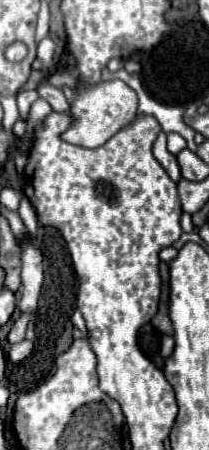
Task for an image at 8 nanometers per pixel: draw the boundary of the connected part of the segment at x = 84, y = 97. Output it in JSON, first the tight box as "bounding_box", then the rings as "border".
{"bounding_box":[61,79,137,147],"border":[[[121,79],[101,81],[93,87],[77,91],[77,99],[71,105],[71,115],[75,123],[61,135],[65,141],[81,147],[99,147],[111,139],[111,133],[117,133],[135,121],[137,113],[137,95]]]}

